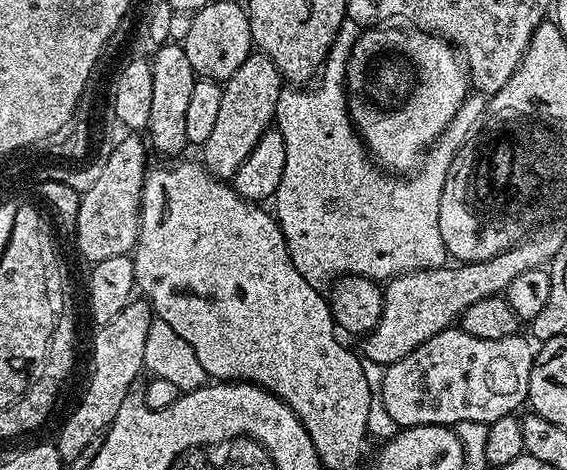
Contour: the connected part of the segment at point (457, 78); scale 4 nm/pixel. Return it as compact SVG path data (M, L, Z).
M417 29L407 30L407 35L381 35L378 31L381 30L363 30L350 51L350 64L346 67L350 122L362 136L367 152L387 172L410 173L456 117L468 94L468 72L459 52L439 35Z

